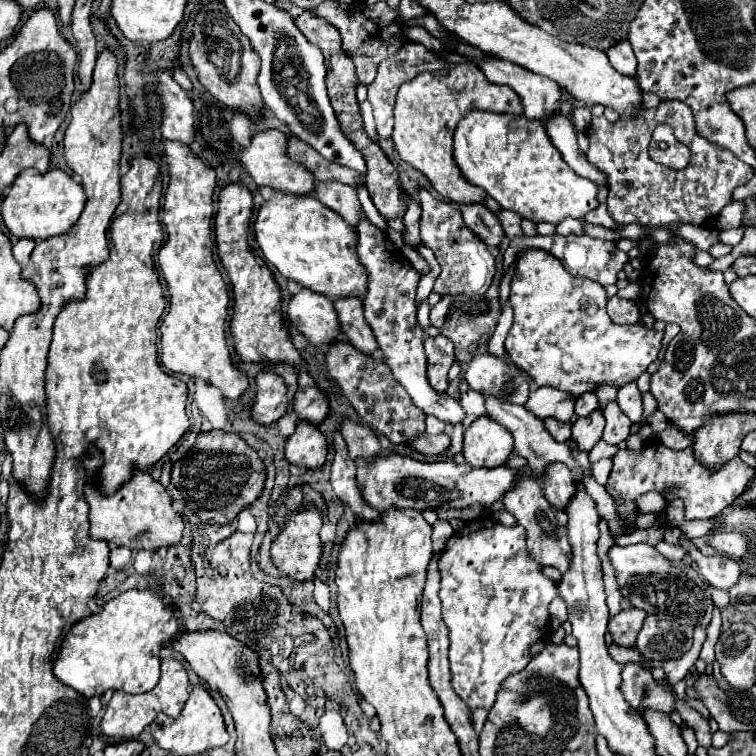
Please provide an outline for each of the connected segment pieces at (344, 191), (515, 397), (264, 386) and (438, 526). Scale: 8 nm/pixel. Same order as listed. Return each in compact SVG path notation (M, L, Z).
M315 181L315 199L319 199L329 209L337 211L351 227L361 219L361 205L353 187L345 183L319 183Z
M485 353L471 359L465 371L465 379L471 389L487 391L495 397L507 397L511 403L525 405L529 397L529 383L527 375L521 369Z
M259 373L255 377L257 393L251 407L251 417L259 425L275 423L287 409L287 387L275 373Z
M437 521L433 525L433 551L435 553L441 553L443 547L445 547L445 541L451 537L453 529L449 525L449 521Z

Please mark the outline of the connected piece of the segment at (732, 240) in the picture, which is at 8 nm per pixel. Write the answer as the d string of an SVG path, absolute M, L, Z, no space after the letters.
M739 227L739 229L729 229L729 231L721 231L719 241L721 241L721 243L727 243L727 245L737 245L737 243L741 241L741 237L743 237L743 227Z

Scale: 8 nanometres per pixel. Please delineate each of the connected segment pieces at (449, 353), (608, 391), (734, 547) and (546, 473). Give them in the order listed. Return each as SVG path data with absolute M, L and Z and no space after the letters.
M443 335L427 337L425 339L425 353L427 353L427 377L429 377L429 383L431 383L431 387L435 391L445 393L447 385L449 385L447 373L449 373L451 363L455 361L453 343Z
M603 383L603 387L599 387L599 389L595 391L597 397L599 397L599 409L603 409L607 401L613 401L613 399L617 397L617 391L619 391L619 389L613 389L609 383Z
M737 531L717 533L709 543L729 557L745 557L749 553L749 539Z
M551 463L551 467L543 469L543 493L547 501L555 509L565 509L569 499L575 493L575 483L573 483L573 473L565 463Z

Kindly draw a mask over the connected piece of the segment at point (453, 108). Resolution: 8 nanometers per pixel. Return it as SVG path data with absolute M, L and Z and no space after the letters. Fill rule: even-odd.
M471 61L451 66L451 77L441 77L441 73L417 75L415 79L401 85L395 101L395 125L393 125L393 143L403 161L419 169L445 199L453 203L483 203L485 191L467 183L459 167L453 161L453 131L459 119L471 111L495 111L495 113L513 113L521 115L523 107L519 95L509 87L499 87L489 83L483 71ZM449 79L450 83L446 83Z

